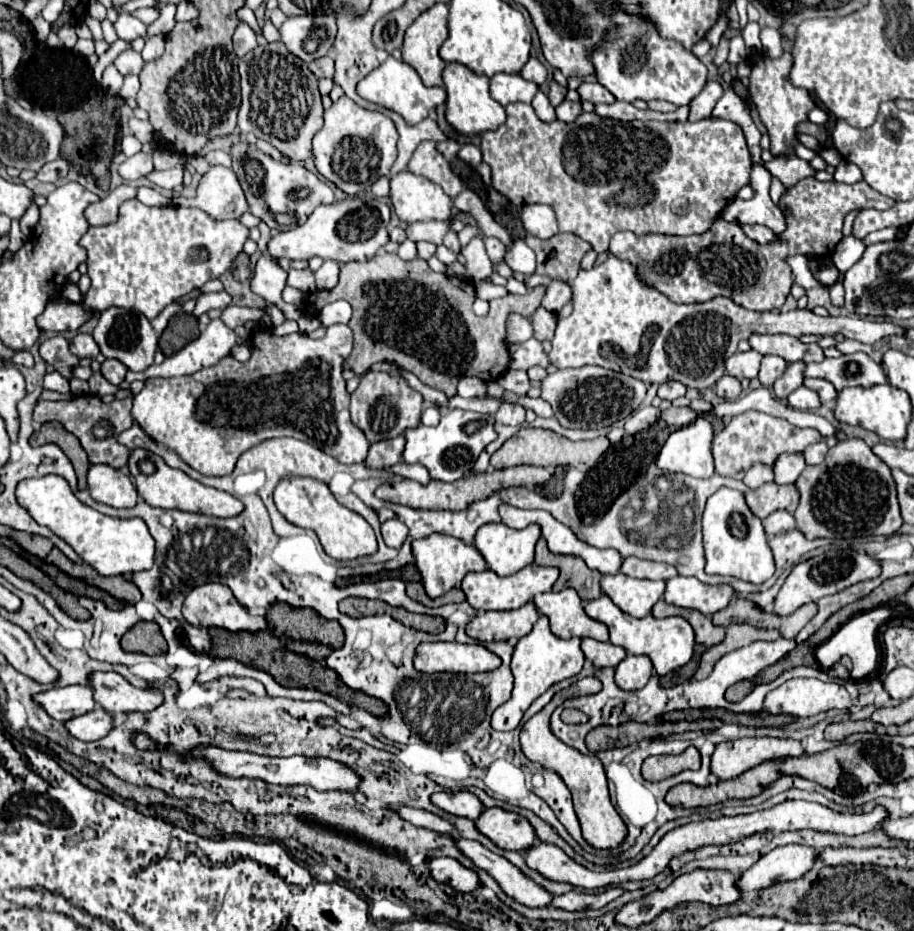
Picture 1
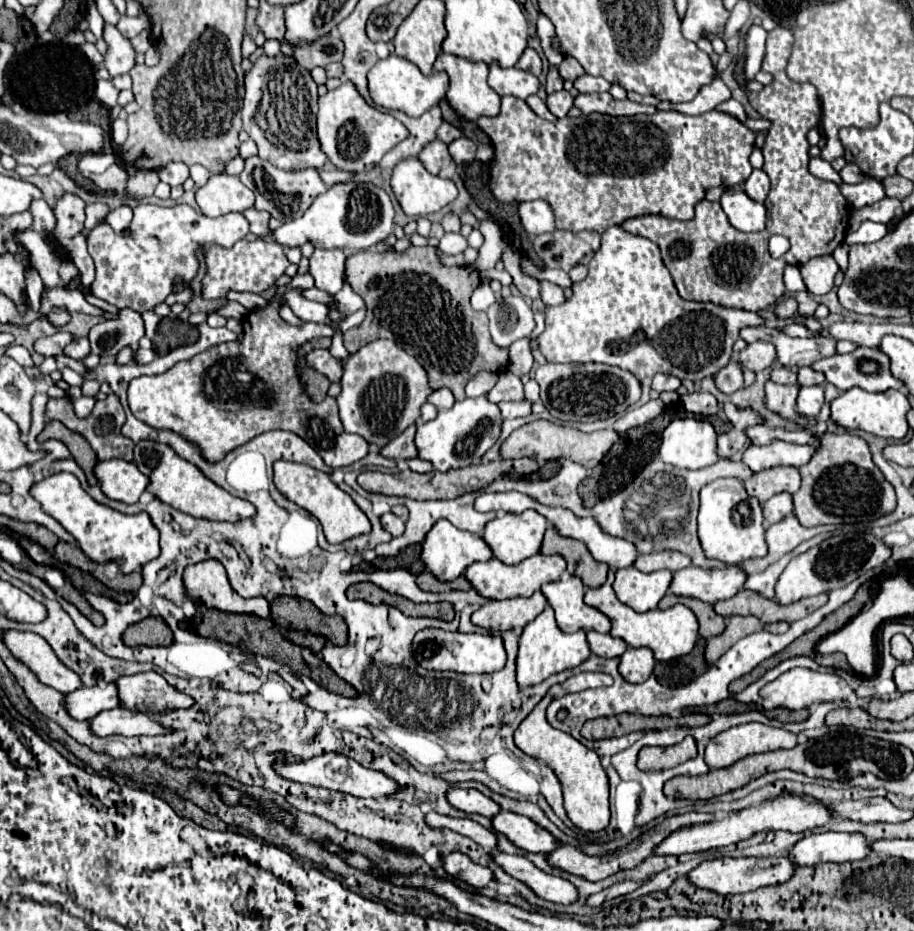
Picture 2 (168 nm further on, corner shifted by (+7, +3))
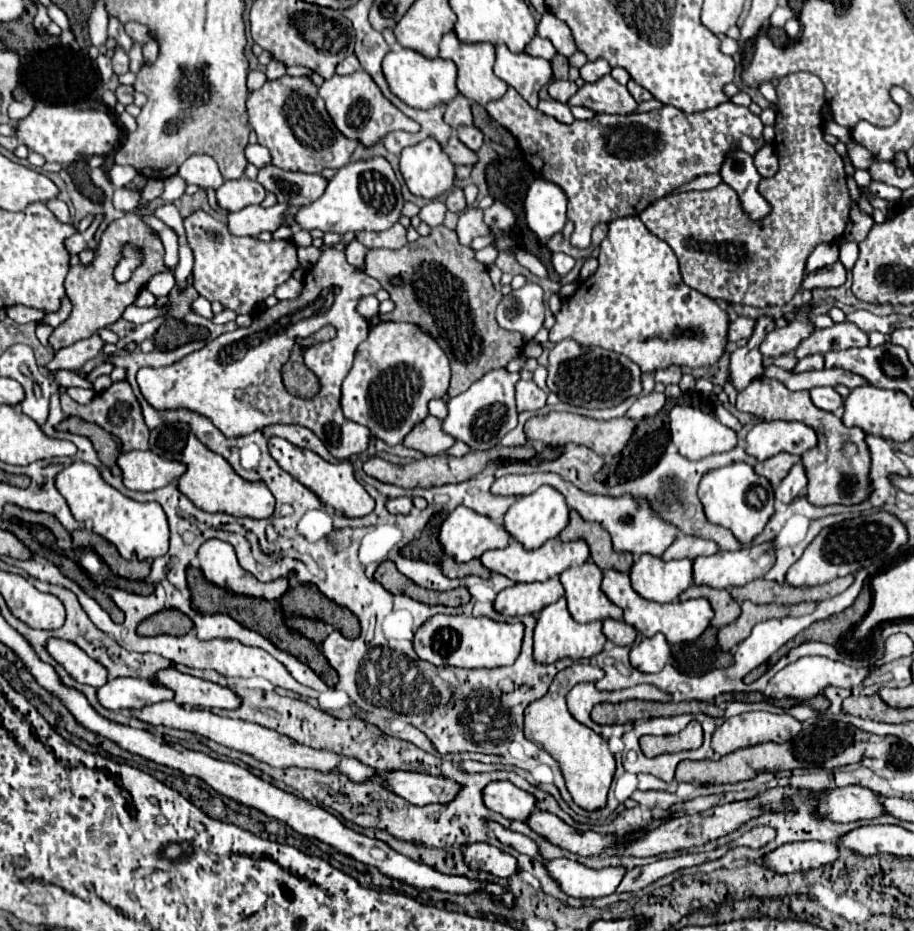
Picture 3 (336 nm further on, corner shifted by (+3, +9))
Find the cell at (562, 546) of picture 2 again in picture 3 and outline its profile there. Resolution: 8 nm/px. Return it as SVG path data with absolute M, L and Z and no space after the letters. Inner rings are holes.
M574 509L570 511L570 523L568 527L560 533L562 541L574 541L574 539L584 539L590 545L590 555L592 561L602 569L616 569L616 571L630 571L634 563L632 553L616 553L612 549L612 539L608 537L608 531L602 525L584 521L580 513Z

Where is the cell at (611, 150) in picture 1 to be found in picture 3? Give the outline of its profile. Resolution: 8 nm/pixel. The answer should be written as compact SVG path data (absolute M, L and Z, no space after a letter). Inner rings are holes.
M508 87L506 95L490 101L486 105L486 111L492 119L496 119L500 125L504 125L520 143L520 149L526 157L526 161L534 167L534 171L560 185L562 191L568 197L568 219L574 221L576 229L570 237L570 245L576 249L588 249L592 227L598 223L610 223L618 217L628 215L640 215L652 201L664 197L672 189L700 177L706 173L718 173L720 165L730 149L738 145L740 149L748 151L750 155L756 153L764 145L762 139L762 121L758 115L752 115L748 107L740 107L734 103L722 103L714 109L702 111L698 115L684 115L680 109L672 105L664 105L660 109L638 113L638 115L596 115L592 121L574 121L572 125L564 125L558 121L552 121L552 117L540 113L538 109L532 109L516 89Z

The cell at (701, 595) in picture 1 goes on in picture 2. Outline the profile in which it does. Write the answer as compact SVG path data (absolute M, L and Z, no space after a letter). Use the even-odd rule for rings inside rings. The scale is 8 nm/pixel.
M684 567L674 573L672 587L668 589L680 597L700 599L704 603L718 603L734 597L746 581L746 575L740 567L724 567L724 569L700 569L700 567Z

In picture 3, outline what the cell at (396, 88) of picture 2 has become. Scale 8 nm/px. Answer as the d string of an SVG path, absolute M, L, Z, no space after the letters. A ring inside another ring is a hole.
M414 49L390 51L382 61L384 77L394 95L398 95L406 105L414 109L432 109L436 105L448 103L458 95L456 89L456 65L450 59L428 59Z

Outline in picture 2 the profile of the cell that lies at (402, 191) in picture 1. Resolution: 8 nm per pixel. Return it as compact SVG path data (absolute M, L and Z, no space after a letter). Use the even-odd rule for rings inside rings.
M416 159L400 161L392 171L392 193L408 217L426 217L456 199L456 185L430 175Z

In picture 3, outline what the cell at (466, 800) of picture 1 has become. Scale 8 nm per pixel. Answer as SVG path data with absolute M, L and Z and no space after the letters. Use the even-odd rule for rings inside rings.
M510 781L490 783L484 789L484 803L488 809L516 821L526 821L536 811L536 797L528 791L518 789Z

